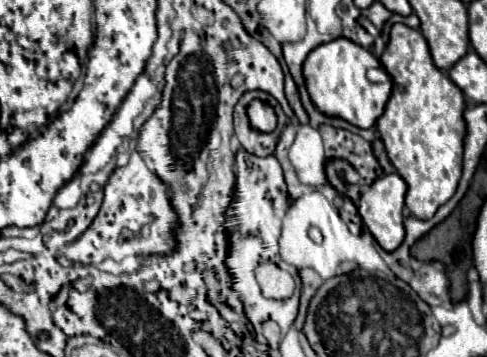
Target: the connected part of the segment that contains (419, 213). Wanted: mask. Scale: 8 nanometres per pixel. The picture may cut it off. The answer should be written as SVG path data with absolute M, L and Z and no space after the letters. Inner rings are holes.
M395 24L391 28L391 40L381 56L381 64L393 80L393 92L385 106L383 116L377 120L377 130L385 144L391 164L397 168L397 174L409 186L405 194L405 206L411 210L413 216L421 220L429 220L437 212L437 208L443 206L455 194L461 178L463 144L467 134L467 124L463 118L465 96L459 90L459 86L455 86L453 80L433 64L427 40L421 34L421 30L413 30L405 24Z

